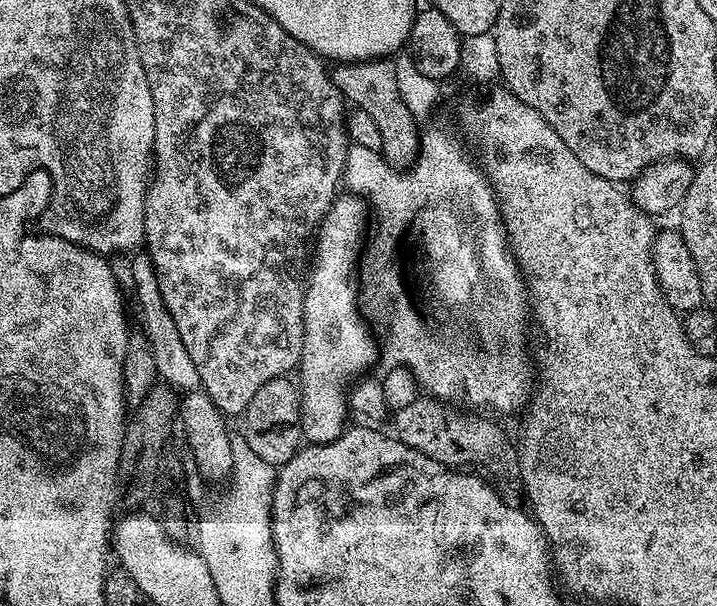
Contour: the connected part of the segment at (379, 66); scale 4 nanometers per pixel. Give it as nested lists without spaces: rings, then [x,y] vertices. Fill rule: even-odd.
[[[388,58],[340,62],[331,69],[330,75],[345,101],[366,110],[366,114],[370,114],[370,119],[378,125],[378,130],[382,133],[380,152],[384,159],[395,166],[412,164],[420,146],[421,131],[416,128],[417,117],[407,109],[406,102],[399,93],[395,63]]]

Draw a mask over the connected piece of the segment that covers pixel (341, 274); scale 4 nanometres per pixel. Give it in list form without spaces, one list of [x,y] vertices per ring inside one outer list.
[[[351,194],[337,195],[330,210],[324,215],[324,221],[320,224],[314,240],[310,271],[307,273],[304,286],[304,341],[298,365],[300,431],[303,439],[309,444],[325,444],[338,438],[340,433],[345,431],[344,415],[349,415],[350,409],[346,403],[344,381],[351,381],[367,373],[364,371],[378,360],[378,340],[358,307],[358,292],[354,287],[354,273],[357,271],[358,261],[362,256],[362,245],[366,240],[364,223],[367,225],[369,220],[366,205],[360,197]]]

